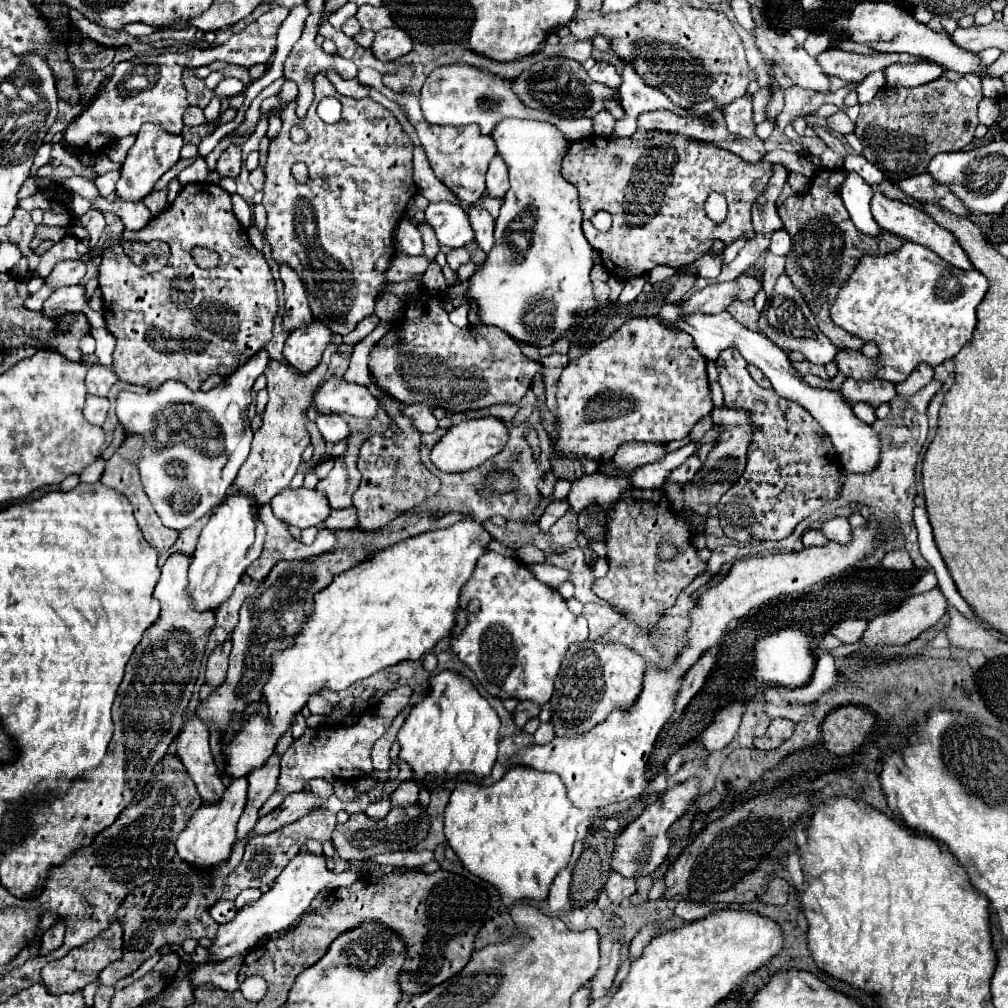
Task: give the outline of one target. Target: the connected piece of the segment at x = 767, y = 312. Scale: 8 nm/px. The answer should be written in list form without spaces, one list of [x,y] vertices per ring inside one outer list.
[[[781,274],[779,276],[771,298],[767,300],[765,308],[761,310],[761,316],[759,316],[757,326],[759,326],[759,332],[765,334],[771,342],[775,342],[781,350],[785,350],[785,352],[797,350],[797,352],[801,352],[813,364],[827,364],[837,354],[837,350],[829,342],[829,338],[825,334],[821,334],[821,330],[817,328],[817,322],[815,322],[813,312],[805,304],[801,292],[795,290],[795,286],[791,284],[791,280],[789,280],[787,274]]]

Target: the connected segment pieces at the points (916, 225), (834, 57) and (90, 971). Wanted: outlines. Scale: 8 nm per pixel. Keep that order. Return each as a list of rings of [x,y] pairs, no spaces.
[[[875,192],[873,198],[871,198],[871,212],[873,212],[873,218],[875,222],[887,230],[887,232],[893,232],[897,234],[899,238],[903,240],[909,240],[909,242],[917,242],[917,244],[923,244],[927,246],[929,250],[933,250],[935,254],[939,254],[943,260],[947,260],[949,264],[957,266],[957,268],[963,268],[963,270],[971,270],[973,264],[971,260],[967,258],[965,250],[961,248],[961,244],[957,242],[957,238],[947,232],[945,228],[941,228],[929,214],[925,214],[921,208],[917,206],[911,206],[911,204],[905,204],[901,200],[891,200],[891,198],[885,198],[881,192]]]
[[[829,48],[817,56],[819,66],[825,74],[843,78],[847,82],[861,82],[869,72],[881,70],[893,62],[897,62],[895,54],[857,54],[845,52],[841,48]]]
[[[111,922],[109,928],[105,928],[97,938],[93,938],[93,942],[87,942],[85,946],[73,948],[67,956],[49,962],[43,970],[41,970],[41,980],[43,984],[49,988],[51,994],[63,994],[63,992],[75,992],[75,990],[83,990],[85,984],[95,982],[99,972],[109,966],[111,962],[121,958],[121,946],[123,946],[123,930],[117,922]]]

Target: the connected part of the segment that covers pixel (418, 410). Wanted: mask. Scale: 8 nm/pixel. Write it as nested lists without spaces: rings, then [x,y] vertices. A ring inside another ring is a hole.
[[[409,404],[403,406],[403,414],[413,422],[413,426],[425,434],[425,432],[435,432],[437,430],[437,420],[431,414],[431,408],[425,404]]]

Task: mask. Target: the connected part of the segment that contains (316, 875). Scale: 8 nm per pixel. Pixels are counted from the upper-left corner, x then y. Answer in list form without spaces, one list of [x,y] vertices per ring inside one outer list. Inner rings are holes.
[[[297,854],[289,866],[279,874],[275,884],[271,886],[269,892],[265,892],[259,900],[245,904],[241,910],[237,910],[235,918],[227,924],[219,926],[217,938],[213,940],[213,946],[209,948],[211,952],[211,962],[221,962],[231,956],[245,956],[249,950],[257,946],[261,938],[273,936],[277,932],[289,930],[309,908],[311,900],[325,888],[339,888],[339,886],[350,886],[359,876],[347,870],[341,873],[334,873],[327,870],[323,854]]]

